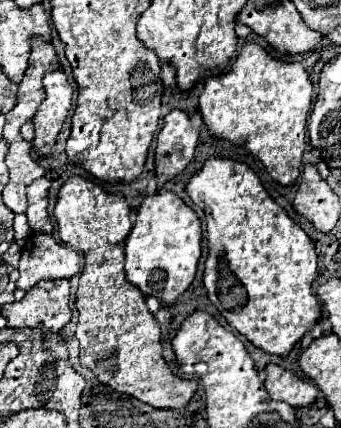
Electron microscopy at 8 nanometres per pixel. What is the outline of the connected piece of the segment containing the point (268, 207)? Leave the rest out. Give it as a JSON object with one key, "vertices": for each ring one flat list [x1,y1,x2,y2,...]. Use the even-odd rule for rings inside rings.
{"vertices":[[219,157,207,159,203,169,187,183,187,195,205,211,209,257,203,283,211,303,255,347,287,357,295,343,323,317,311,289,319,275,311,239,267,195,259,177,243,163]]}

